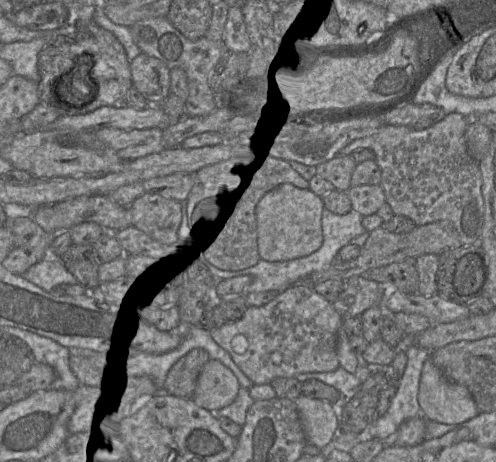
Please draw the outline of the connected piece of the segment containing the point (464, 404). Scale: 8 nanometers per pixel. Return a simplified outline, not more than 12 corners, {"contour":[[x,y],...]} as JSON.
{"contour":[[431,357],[418,403],[427,421],[459,425],[480,413],[468,388]]}

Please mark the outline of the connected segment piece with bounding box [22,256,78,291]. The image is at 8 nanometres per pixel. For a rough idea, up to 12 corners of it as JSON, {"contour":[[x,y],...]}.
{"contour":[[43,257],[22,276],[45,291],[78,283],[59,257]]}

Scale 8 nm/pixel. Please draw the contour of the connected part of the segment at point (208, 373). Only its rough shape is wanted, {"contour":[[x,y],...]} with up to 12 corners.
{"contour":[[210,359],[192,400],[216,412],[240,387],[229,368]]}

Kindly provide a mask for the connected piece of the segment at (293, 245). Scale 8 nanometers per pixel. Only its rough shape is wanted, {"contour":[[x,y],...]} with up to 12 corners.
{"contour":[[283,184],[257,209],[261,260],[323,243],[322,198]]}

